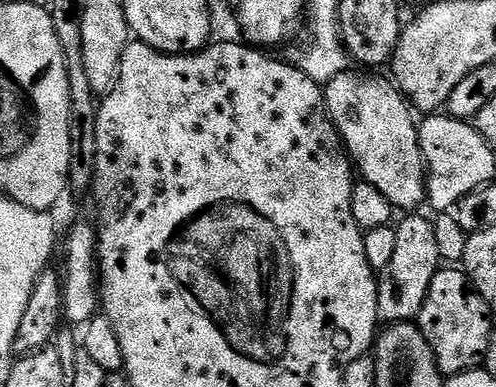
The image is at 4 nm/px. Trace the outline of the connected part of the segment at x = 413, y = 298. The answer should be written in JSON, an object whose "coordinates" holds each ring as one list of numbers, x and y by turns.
{"coordinates":[[405,216,401,223,396,223,395,256,391,256,391,264,387,264,387,268,379,274,377,317,385,324,416,319,431,288,431,280,443,262,439,244,435,244,433,222,430,219,411,217,415,216]]}

